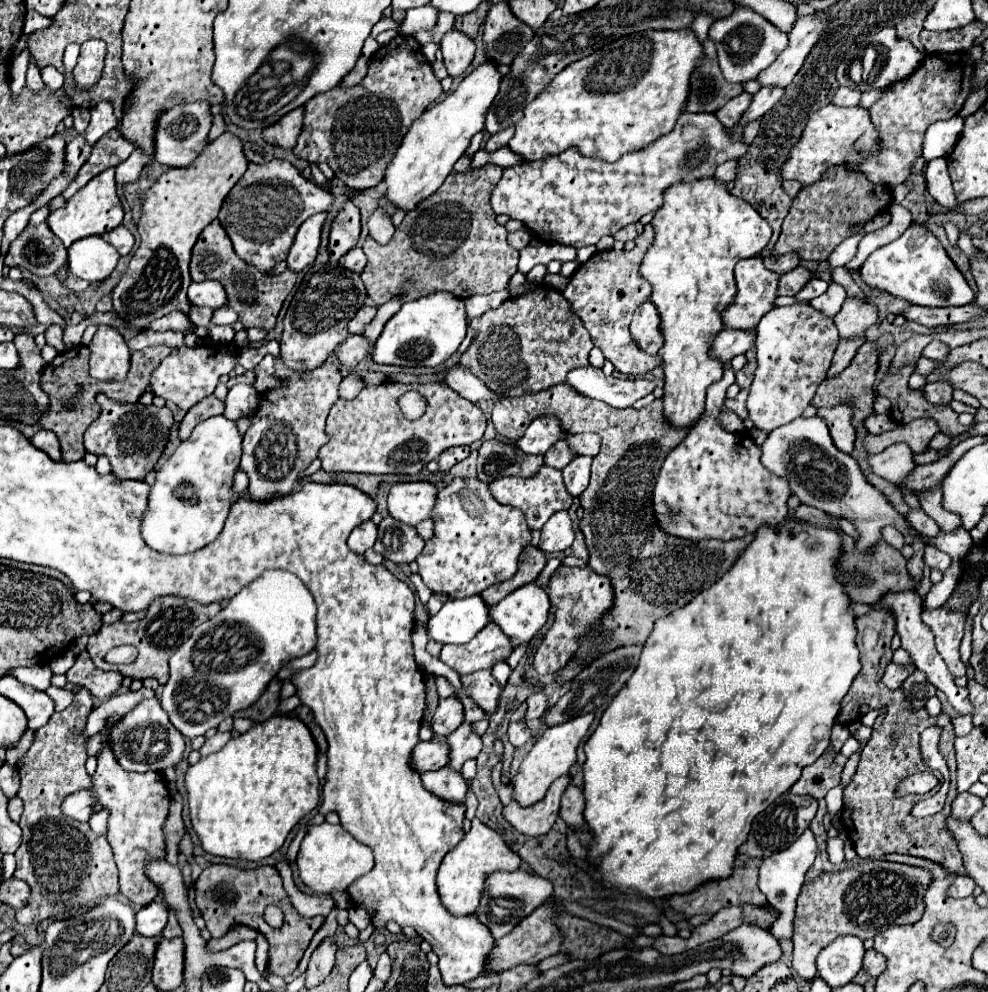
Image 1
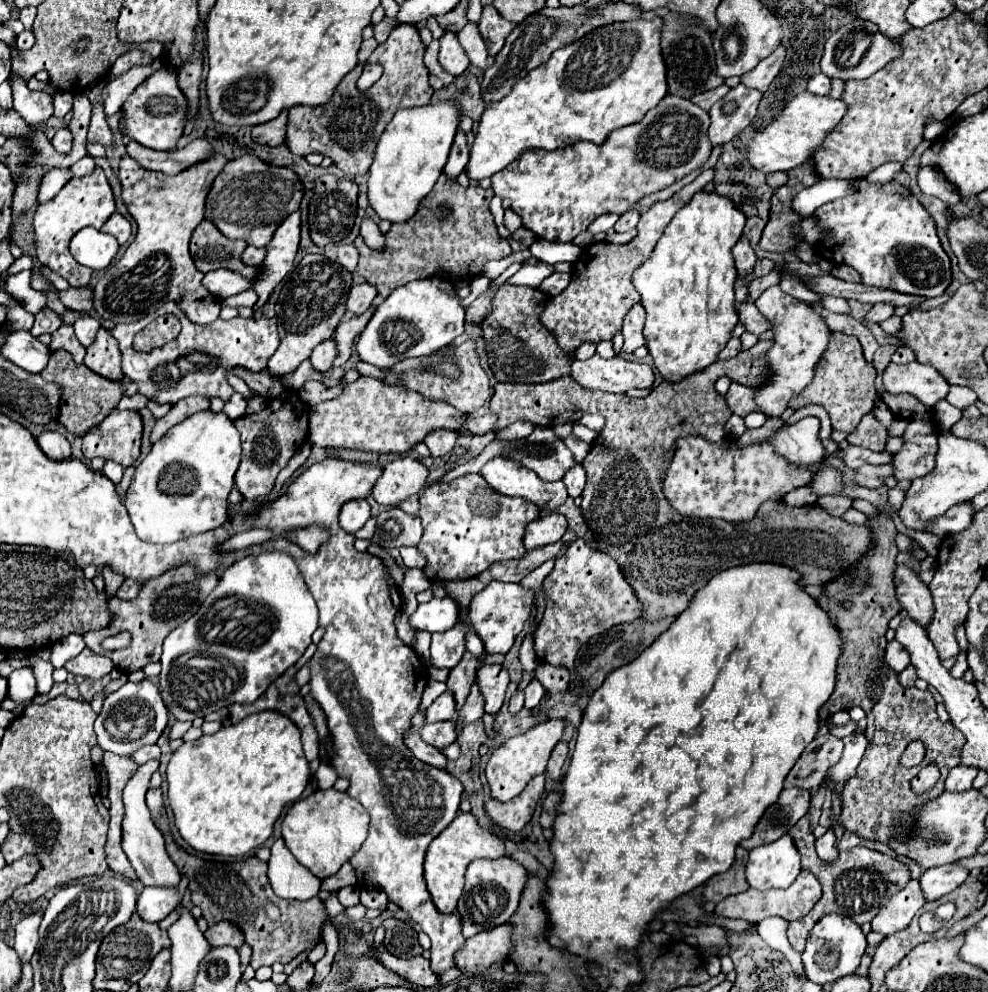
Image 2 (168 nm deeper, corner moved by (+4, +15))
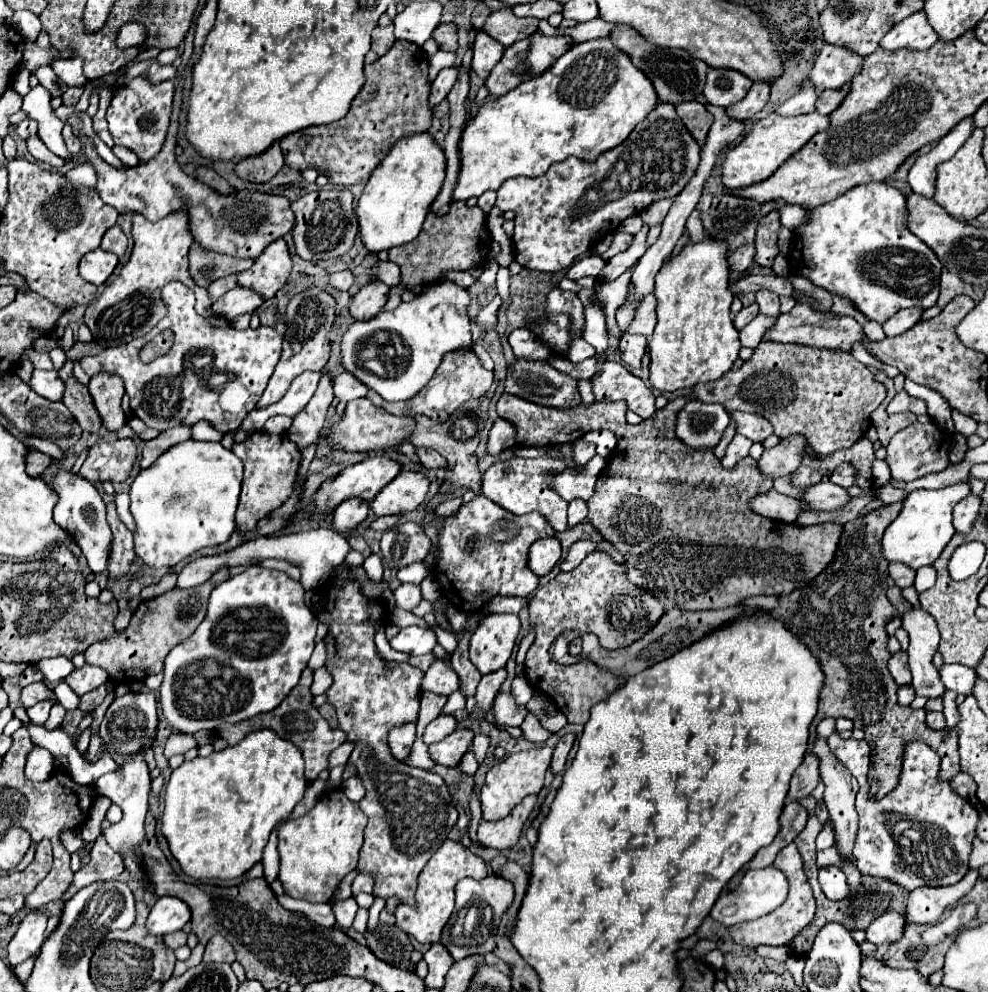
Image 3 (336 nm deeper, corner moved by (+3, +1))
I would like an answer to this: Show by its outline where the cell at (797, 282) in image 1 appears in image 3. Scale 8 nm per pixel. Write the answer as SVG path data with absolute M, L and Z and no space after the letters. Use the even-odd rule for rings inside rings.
M753 303L753 305L749 305L749 307L743 307L737 315L735 315L735 329L737 331L741 331L749 321L753 321L757 317L757 305Z

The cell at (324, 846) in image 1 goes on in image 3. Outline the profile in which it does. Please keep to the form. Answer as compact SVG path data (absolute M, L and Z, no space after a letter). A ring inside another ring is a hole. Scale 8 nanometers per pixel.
M331 789L311 811L297 819L285 819L277 827L281 871L279 881L287 895L311 903L327 903L341 879L357 867L363 845L365 815L357 803L351 803L343 789Z

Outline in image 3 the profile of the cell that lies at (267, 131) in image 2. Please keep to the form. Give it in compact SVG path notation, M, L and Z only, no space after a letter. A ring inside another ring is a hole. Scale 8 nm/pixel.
M273 143L273 147L269 147L265 153L239 161L235 165L235 175L243 181L267 183L279 173L283 163L285 161L281 155L281 147L279 147L279 143Z

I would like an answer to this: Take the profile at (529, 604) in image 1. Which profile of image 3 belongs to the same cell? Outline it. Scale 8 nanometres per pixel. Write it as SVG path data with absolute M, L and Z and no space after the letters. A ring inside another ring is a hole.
M491 613L481 621L469 645L469 659L481 675L505 667L513 653L519 629L521 621L517 615Z

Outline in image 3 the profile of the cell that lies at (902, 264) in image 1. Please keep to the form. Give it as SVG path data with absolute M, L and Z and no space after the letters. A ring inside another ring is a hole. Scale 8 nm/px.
M863 183L839 195L821 207L807 213L807 223L795 229L795 243L789 255L789 269L797 277L807 277L813 285L827 289L851 301L867 319L883 325L899 309L923 307L929 309L939 297L941 263L935 253L907 229L905 195L887 183Z

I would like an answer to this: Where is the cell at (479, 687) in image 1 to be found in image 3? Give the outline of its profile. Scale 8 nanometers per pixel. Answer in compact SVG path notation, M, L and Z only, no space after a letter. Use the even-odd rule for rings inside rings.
M497 693L495 703L493 703L493 711L495 711L497 723L509 725L509 727L521 727L521 723L527 717L527 709L517 705L515 699L511 695L505 695L505 693Z

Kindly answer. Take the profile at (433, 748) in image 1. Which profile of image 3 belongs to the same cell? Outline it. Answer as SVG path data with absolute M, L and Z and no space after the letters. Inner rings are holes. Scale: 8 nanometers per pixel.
M455 729L443 741L437 741L437 743L429 745L429 757L437 765L457 767L461 757L469 751L471 743L473 743L473 731L471 729Z

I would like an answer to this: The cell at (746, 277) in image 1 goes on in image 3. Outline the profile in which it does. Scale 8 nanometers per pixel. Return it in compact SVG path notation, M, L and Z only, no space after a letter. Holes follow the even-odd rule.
M749 245L749 247L739 247L737 251L731 253L731 257L729 257L729 267L731 267L733 271L743 273L743 271L747 271L747 269L753 265L753 255L755 255L755 247L753 247L753 245Z

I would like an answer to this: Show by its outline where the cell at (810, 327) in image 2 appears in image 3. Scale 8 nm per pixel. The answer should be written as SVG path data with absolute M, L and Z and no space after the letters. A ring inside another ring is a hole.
M757 291L757 305L759 305L759 313L763 315L779 315L779 297L773 295L771 291Z

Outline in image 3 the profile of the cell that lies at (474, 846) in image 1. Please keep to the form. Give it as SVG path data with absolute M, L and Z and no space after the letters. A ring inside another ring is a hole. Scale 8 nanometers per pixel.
M445 841L437 853L427 861L419 875L419 887L415 893L415 905L399 905L397 907L397 927L401 927L409 937L415 937L419 943L433 945L439 941L441 931L445 923L449 921L449 915L453 913L453 889L459 879L471 877L471 879L483 879L489 875L489 865L473 855L469 849L465 849L457 841Z

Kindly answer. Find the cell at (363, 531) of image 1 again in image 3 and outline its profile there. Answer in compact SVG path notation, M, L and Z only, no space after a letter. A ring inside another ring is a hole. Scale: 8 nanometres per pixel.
M345 499L345 503L341 503L337 509L335 509L335 519L333 519L333 525L339 533L345 533L345 531L351 531L355 529L361 521L367 519L367 513L369 513L369 503L363 501L363 499Z

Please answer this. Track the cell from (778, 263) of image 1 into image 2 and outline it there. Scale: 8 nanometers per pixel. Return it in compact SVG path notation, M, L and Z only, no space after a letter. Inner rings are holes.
M760 259L760 261L756 263L756 267L754 267L754 279L756 279L756 277L762 277L764 273L774 271L776 265L778 265L778 263L772 261L772 259Z

